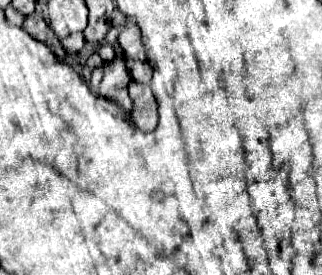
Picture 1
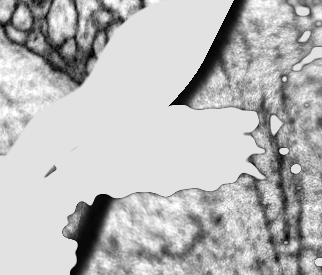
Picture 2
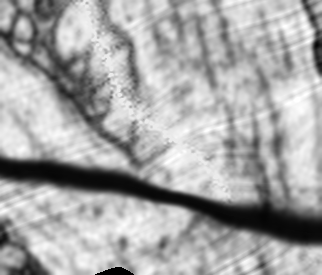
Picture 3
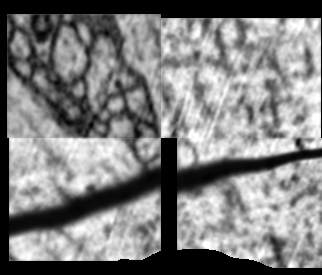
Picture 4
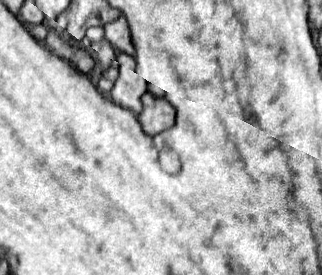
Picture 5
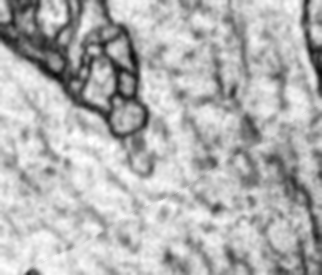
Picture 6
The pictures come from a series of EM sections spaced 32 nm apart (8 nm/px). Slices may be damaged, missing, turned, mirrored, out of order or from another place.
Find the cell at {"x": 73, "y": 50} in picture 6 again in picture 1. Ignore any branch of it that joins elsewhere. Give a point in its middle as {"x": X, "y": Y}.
{"x": 104, "y": 15}

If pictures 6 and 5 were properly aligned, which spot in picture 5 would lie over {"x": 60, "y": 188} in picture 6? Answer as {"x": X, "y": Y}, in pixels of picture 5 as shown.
{"x": 89, "y": 187}

